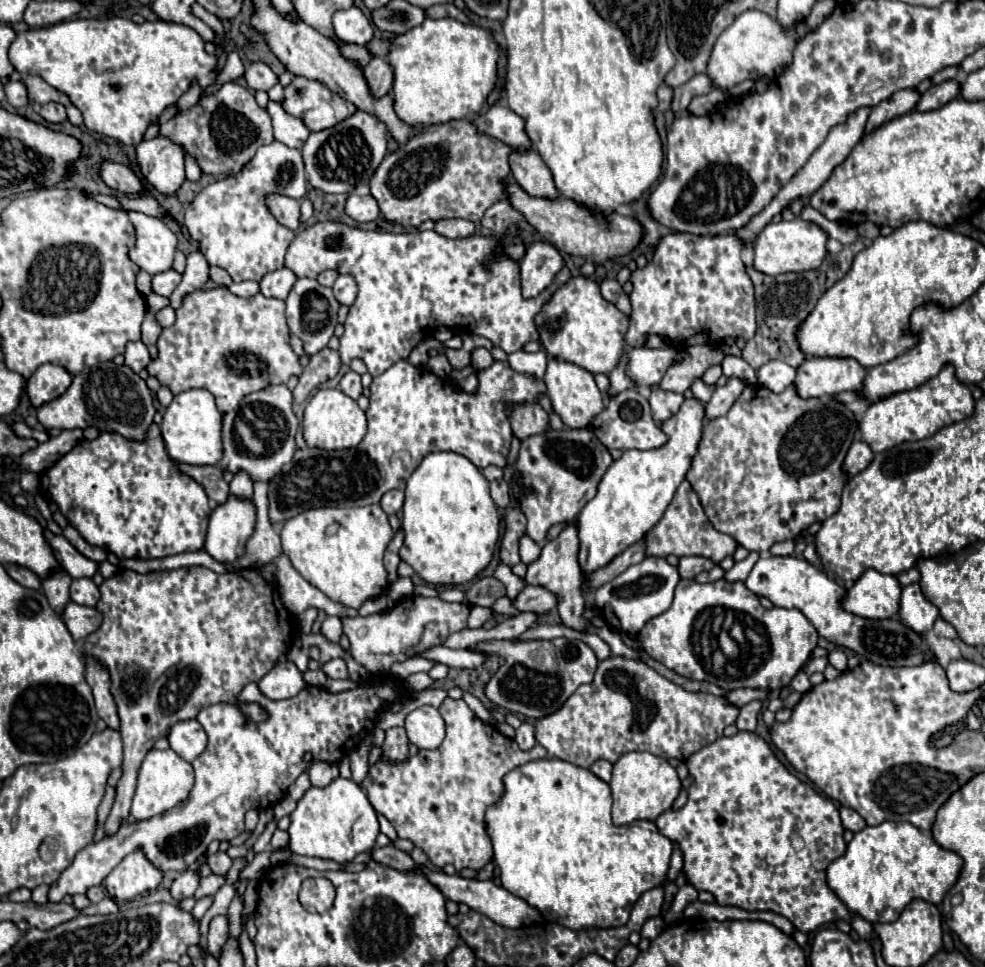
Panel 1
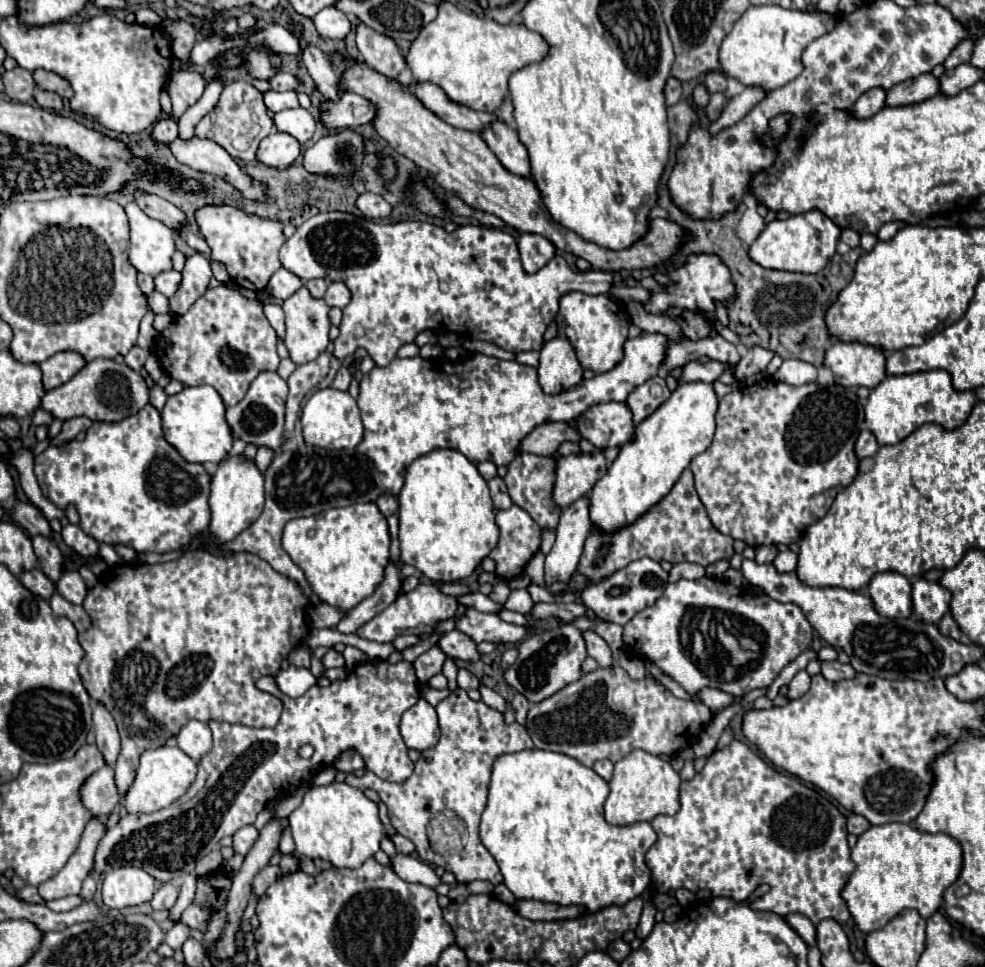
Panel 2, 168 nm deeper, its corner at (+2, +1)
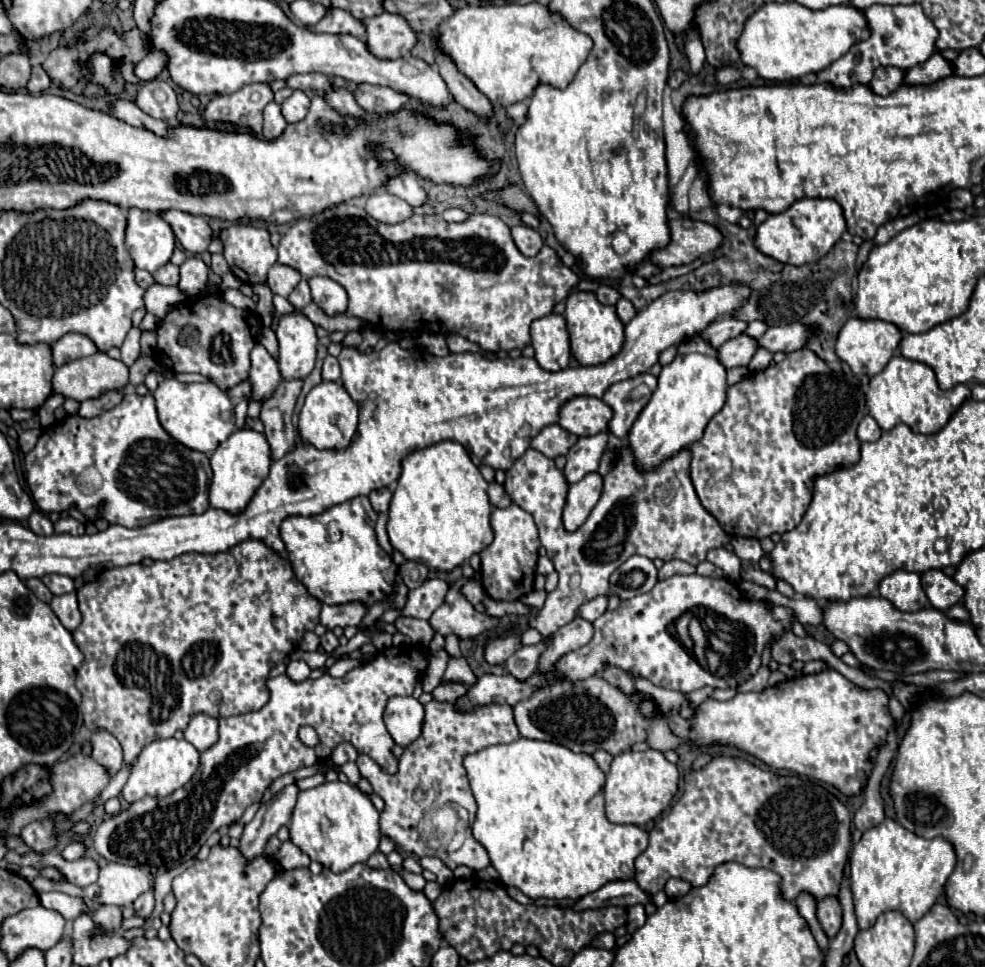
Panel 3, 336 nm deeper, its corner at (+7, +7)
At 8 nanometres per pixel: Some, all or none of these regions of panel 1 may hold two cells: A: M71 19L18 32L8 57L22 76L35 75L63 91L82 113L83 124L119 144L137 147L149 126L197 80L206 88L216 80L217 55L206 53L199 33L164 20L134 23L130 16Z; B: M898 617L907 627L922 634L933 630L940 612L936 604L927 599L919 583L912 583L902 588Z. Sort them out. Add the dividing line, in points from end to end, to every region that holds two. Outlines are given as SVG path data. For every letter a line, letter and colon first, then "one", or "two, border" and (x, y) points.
A: one
B: one

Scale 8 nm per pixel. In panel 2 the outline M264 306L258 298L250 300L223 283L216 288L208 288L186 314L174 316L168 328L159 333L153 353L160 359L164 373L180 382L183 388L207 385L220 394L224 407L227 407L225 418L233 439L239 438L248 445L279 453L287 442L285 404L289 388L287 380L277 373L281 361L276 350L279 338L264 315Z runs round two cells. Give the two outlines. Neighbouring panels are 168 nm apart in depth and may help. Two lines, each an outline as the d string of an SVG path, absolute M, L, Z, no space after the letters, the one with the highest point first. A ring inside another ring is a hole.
M223 283L216 288L208 288L202 297L190 306L186 314L174 316L168 328L159 333L153 353L160 359L164 373L180 382L183 388L212 386L222 397L224 407L235 406L244 398L259 372L277 372L281 361L276 350L279 338L264 315L264 306L258 298L250 300L238 290L231 290Z
M259 372L248 388L244 398L235 404L227 407L225 418L233 439L239 438L248 445L257 448L268 448L279 453L287 442L285 435L285 408L289 388L287 380L283 380L277 372Z

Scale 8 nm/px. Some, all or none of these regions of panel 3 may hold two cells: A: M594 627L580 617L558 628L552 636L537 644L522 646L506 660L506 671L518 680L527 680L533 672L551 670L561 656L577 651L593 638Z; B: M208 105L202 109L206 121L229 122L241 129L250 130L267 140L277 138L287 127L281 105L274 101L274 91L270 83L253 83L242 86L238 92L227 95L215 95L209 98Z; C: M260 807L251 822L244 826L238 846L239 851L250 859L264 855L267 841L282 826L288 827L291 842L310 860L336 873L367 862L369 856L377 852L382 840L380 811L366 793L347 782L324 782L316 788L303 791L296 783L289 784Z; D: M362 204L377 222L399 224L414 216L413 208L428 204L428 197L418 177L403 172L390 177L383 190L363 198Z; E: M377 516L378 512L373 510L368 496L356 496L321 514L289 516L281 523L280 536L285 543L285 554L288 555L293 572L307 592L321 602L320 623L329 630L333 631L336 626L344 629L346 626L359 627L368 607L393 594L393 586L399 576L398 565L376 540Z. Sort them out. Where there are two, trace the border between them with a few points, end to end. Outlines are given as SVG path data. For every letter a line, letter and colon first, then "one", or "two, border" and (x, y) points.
A: two, border (551, 636), (537, 661), (538, 670)
B: two, border (273, 101), (263, 109), (261, 135)
C: two, border (300, 791), (292, 807), (288, 826)
D: two, border (383, 190), (404, 199), (413, 207)
E: two, border (322, 605), (324, 603), (334, 605), (360, 601), (368, 606)

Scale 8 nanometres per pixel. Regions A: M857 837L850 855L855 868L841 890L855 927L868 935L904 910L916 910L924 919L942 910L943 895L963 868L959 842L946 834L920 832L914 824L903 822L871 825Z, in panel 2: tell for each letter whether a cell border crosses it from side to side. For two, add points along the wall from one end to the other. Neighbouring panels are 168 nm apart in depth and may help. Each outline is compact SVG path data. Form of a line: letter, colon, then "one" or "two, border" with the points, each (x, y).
A: one

